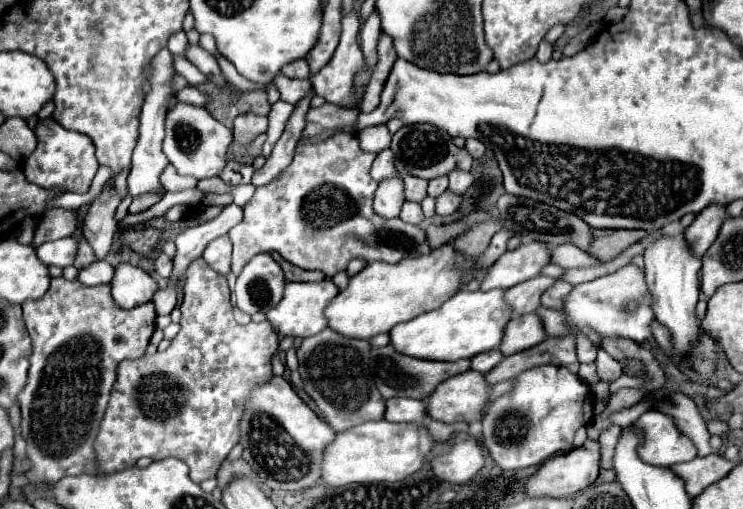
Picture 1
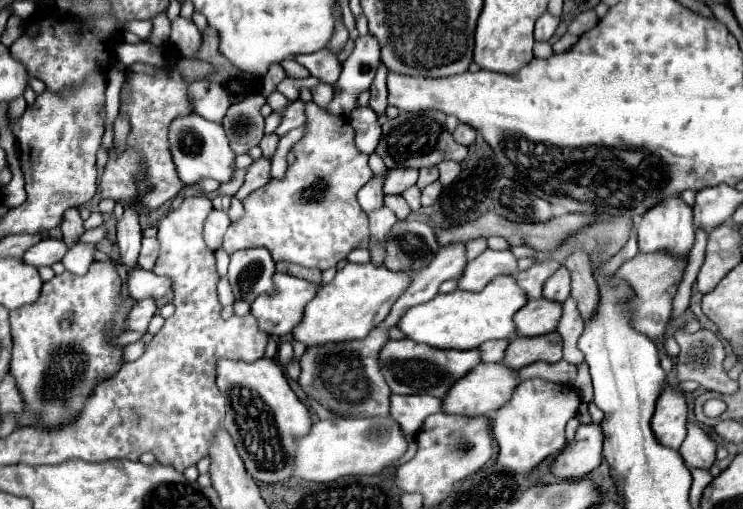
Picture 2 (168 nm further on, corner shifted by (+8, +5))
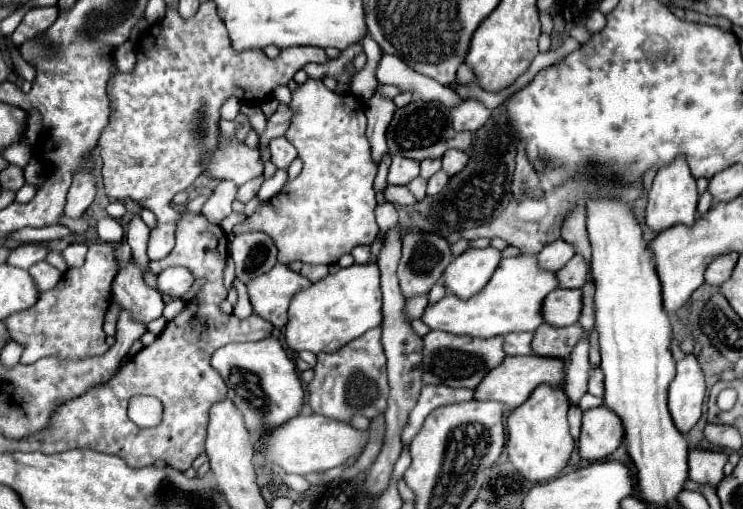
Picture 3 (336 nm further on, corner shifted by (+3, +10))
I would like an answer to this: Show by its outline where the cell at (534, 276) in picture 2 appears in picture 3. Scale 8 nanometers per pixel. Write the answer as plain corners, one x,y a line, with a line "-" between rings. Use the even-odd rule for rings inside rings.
555,240
553,244
549,244
547,248
543,248
537,254
541,268
545,268
549,272
561,270
573,256
575,256
575,248
573,248
573,244
567,244
565,240

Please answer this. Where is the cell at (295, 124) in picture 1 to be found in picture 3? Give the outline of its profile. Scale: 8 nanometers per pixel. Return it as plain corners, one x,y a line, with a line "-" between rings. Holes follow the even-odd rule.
259,176
257,180
251,180
249,184
243,184
239,190
237,190
237,200
247,204
257,192
259,192
259,186
263,184
263,176

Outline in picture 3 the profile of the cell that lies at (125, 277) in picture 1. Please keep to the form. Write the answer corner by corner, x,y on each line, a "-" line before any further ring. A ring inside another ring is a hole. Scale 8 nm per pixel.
167,268
157,276
159,292
169,294
173,298
183,298
195,282
195,276
187,268

